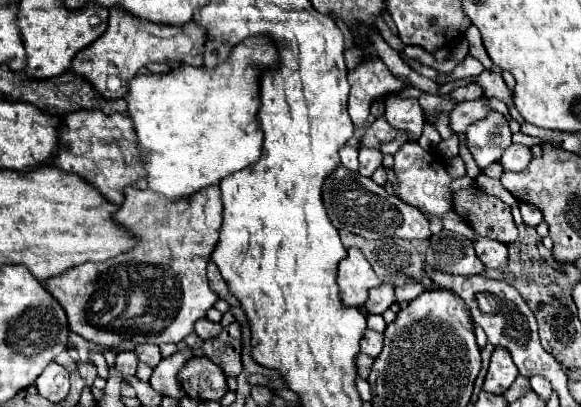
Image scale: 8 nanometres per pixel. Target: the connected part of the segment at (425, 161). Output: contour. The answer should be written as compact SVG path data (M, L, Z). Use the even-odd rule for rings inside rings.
M406 142L394 156L394 172L398 178L398 196L416 208L420 208L428 220L430 220L430 232L432 235L438 234L442 230L440 216L452 210L452 200L450 200L450 182L452 178L446 172L446 164L438 152L426 152L420 148L420 144Z

